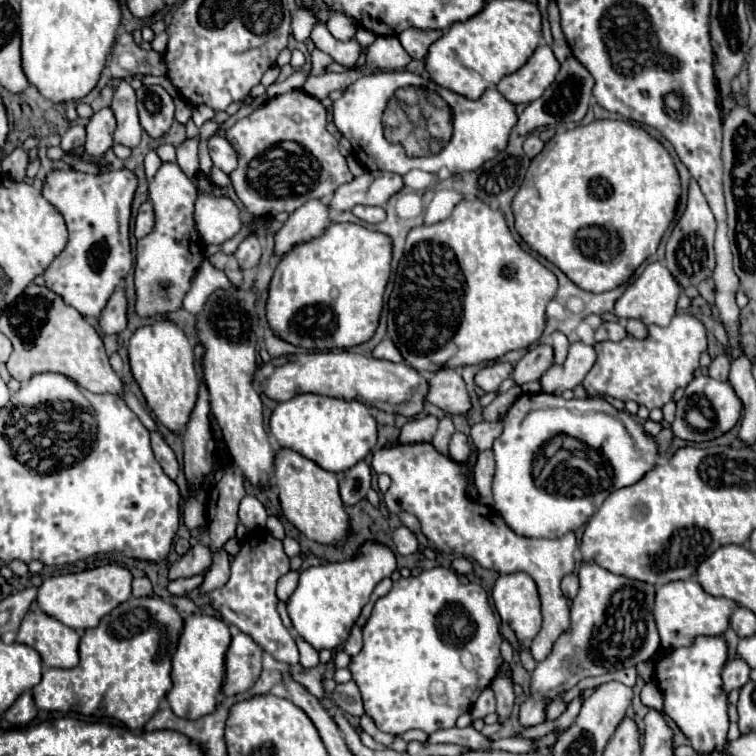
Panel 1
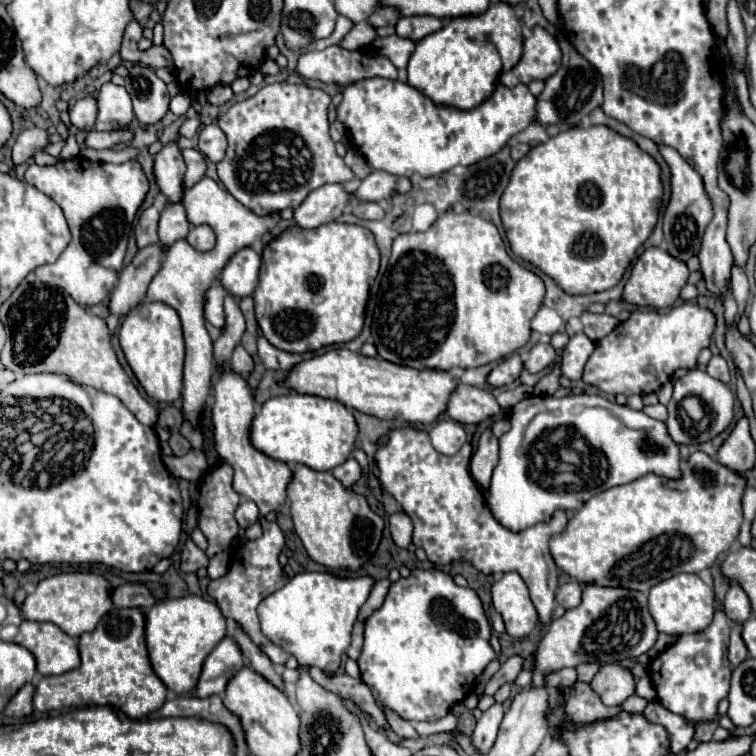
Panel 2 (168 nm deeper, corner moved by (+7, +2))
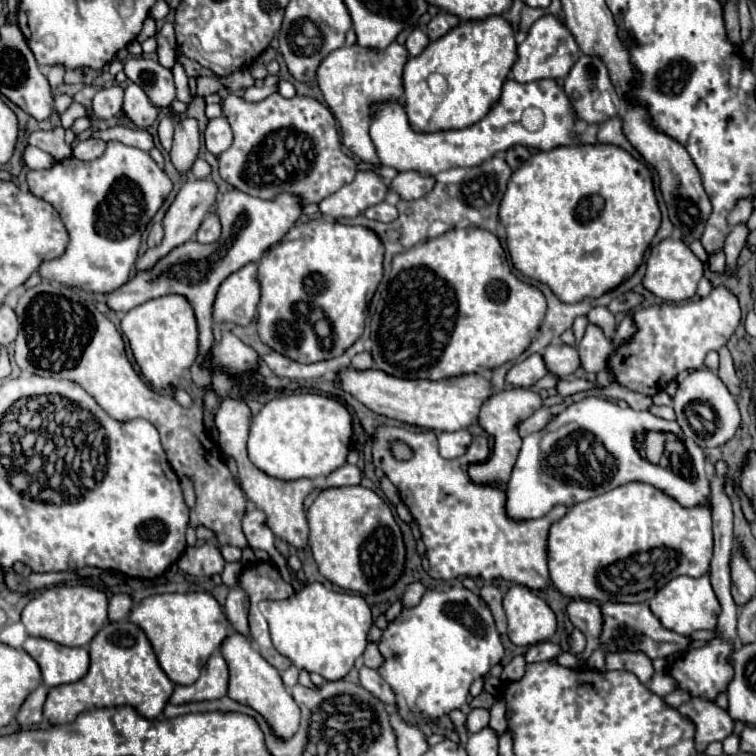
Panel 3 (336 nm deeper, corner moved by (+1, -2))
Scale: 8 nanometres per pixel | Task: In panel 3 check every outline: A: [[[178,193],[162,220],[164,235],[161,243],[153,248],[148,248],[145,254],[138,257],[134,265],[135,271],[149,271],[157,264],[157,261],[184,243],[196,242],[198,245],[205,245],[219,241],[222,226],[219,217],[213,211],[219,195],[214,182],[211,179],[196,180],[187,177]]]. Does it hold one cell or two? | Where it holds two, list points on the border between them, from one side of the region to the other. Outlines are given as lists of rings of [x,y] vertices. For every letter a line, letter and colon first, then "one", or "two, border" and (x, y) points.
A: two, border (212, 209), (202, 219), (200, 226), (194, 233), (193, 241)

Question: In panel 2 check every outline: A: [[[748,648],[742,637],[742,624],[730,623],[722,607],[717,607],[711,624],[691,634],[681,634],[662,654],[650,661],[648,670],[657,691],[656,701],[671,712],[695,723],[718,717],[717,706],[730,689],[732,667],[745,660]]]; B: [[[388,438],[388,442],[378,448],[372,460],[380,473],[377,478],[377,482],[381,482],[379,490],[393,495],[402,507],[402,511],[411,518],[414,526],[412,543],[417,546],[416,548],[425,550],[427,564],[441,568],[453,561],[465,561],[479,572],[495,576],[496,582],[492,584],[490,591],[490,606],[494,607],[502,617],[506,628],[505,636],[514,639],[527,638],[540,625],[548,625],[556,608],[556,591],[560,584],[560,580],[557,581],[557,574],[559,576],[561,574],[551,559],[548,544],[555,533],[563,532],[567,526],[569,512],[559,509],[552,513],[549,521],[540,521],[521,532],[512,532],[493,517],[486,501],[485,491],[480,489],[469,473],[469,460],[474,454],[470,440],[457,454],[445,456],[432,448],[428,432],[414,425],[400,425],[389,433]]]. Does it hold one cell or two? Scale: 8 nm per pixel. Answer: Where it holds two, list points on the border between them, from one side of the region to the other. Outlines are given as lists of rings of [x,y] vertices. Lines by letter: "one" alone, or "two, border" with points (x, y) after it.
A: two, border (731, 624), (727, 658), (732, 666)
B: two, border (496, 578), (505, 572), (514, 571), (522, 579), (540, 624)

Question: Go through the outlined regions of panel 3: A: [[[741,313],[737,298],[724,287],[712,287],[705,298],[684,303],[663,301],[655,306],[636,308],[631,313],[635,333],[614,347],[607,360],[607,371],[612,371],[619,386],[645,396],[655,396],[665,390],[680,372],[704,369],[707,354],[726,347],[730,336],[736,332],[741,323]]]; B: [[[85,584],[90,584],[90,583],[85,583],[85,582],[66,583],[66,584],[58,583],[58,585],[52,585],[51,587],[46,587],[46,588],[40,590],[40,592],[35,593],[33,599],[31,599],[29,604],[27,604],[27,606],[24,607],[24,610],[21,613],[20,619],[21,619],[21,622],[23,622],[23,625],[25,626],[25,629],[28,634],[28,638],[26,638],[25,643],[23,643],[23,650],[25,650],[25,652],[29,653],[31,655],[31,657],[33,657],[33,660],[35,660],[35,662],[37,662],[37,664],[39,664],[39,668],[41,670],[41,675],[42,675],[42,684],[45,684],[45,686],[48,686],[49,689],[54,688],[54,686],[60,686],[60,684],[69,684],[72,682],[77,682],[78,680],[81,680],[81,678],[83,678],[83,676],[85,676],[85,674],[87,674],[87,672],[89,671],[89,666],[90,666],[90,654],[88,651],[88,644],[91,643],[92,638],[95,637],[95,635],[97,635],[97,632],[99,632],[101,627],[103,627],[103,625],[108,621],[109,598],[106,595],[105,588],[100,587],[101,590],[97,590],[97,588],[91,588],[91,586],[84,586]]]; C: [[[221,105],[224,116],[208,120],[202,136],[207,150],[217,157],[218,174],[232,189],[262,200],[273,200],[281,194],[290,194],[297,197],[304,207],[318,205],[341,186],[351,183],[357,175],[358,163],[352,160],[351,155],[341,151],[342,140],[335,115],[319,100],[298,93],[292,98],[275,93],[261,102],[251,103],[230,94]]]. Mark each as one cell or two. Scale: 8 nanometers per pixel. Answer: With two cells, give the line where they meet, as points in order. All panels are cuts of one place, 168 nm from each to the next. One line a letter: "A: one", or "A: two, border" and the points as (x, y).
A: one
B: two, border (28, 636), (47, 637), (65, 645), (87, 647)
C: two, border (225, 116), (232, 139), (230, 145), (217, 157)

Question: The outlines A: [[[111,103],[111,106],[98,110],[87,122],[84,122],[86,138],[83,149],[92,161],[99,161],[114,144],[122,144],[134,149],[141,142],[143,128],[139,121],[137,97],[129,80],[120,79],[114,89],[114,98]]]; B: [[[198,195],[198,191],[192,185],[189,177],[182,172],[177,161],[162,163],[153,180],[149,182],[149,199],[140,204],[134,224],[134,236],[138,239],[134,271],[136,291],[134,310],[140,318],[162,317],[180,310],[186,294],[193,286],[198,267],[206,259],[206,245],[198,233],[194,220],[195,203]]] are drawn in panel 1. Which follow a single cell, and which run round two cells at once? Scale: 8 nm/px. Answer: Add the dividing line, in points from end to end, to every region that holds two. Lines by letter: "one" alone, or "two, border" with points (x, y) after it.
A: two, border (109, 106), (116, 123), (112, 134), (112, 141), (114, 143)
B: two, border (149, 198), (154, 217), (153, 228), (138, 239)

